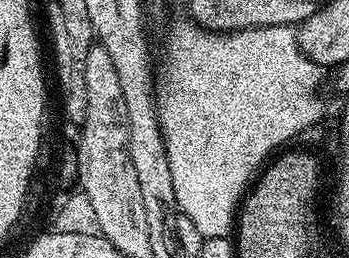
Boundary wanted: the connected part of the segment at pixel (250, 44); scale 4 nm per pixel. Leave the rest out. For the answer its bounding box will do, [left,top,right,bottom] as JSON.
[154,18,326,237]

